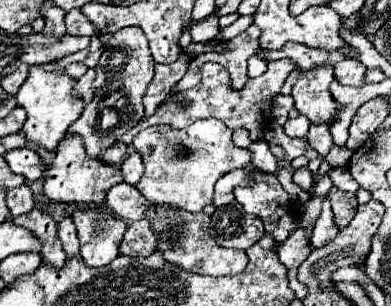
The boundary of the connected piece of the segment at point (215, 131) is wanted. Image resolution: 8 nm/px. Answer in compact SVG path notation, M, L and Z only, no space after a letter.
M200 119L200 121L192 123L188 129L180 129L180 131L168 129L166 125L148 127L134 137L132 145L142 155L142 161L146 167L144 175L136 183L136 189L152 203L160 203L160 205L168 205L168 207L180 207L186 211L202 211L204 205L212 203L216 181L222 175L226 175L234 169L242 169L244 165L250 163L250 151L236 147L232 143L232 131L218 119Z

